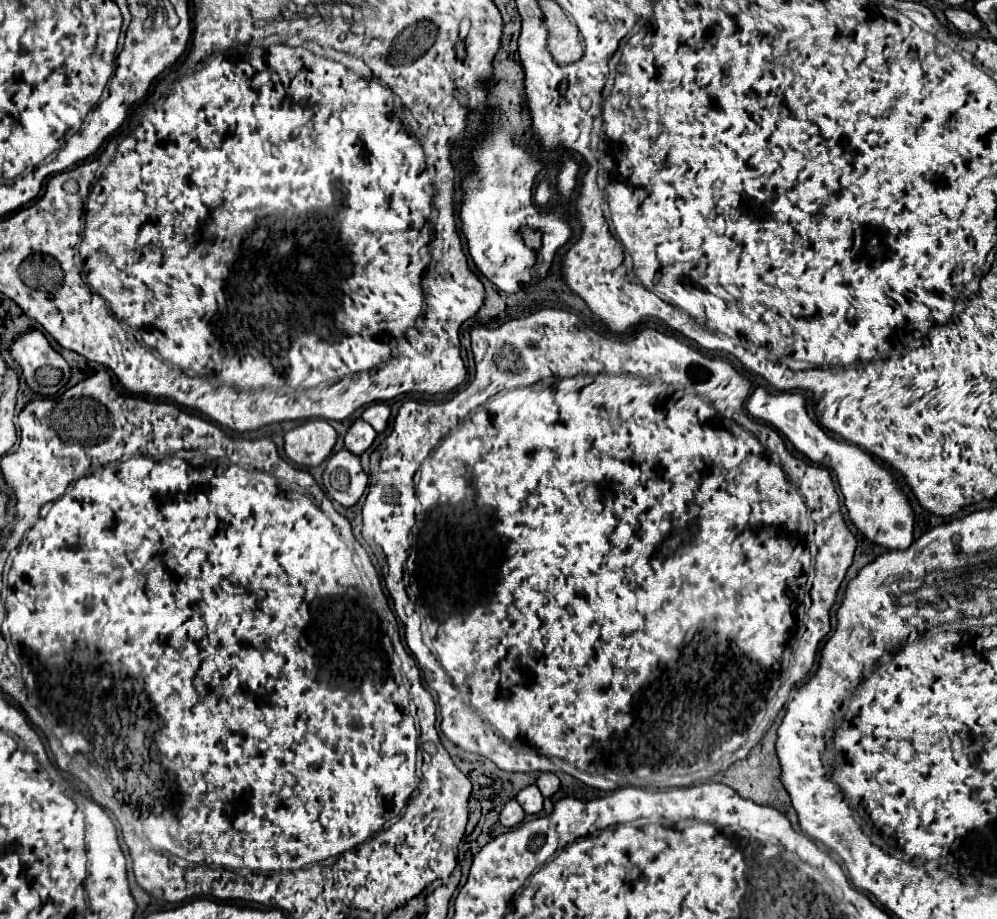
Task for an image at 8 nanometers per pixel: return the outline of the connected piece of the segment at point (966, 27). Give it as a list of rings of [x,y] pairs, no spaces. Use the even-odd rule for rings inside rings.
[[[947,7],[945,9],[945,17],[949,19],[949,23],[953,23],[961,33],[977,33],[981,29],[981,21],[969,13],[963,11],[959,7]]]

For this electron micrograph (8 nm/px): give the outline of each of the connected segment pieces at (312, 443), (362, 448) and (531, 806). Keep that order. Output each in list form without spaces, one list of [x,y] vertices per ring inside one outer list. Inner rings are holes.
[[[309,419],[285,433],[285,453],[299,467],[317,467],[331,455],[335,439],[337,433],[325,419]]]
[[[357,419],[349,429],[347,429],[347,435],[345,435],[345,449],[355,453],[355,455],[363,455],[373,439],[375,439],[375,431],[371,429],[369,423],[365,423],[363,419]]]
[[[529,785],[529,787],[525,787],[523,791],[519,791],[517,801],[519,801],[519,805],[523,807],[523,811],[525,811],[527,815],[535,815],[535,813],[539,813],[541,807],[543,807],[543,795],[541,795],[541,791],[537,789],[537,785]]]

